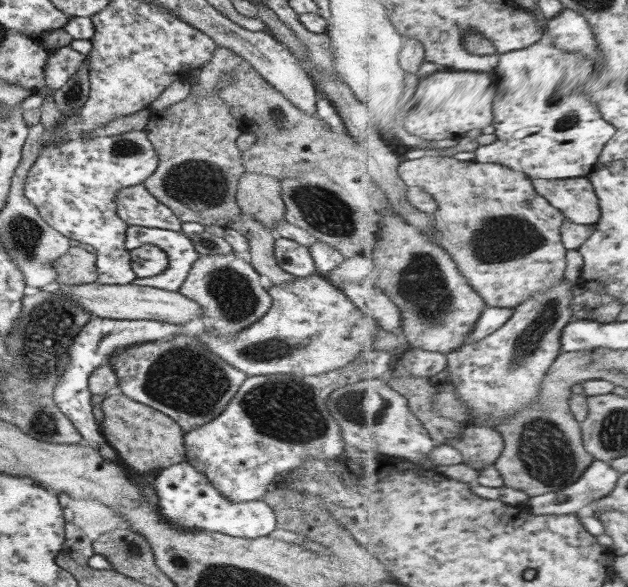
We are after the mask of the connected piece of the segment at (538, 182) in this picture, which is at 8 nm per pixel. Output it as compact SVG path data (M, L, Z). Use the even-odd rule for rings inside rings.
M590 176L573 179L534 179L536 188L568 220L596 226L603 218L600 197Z

